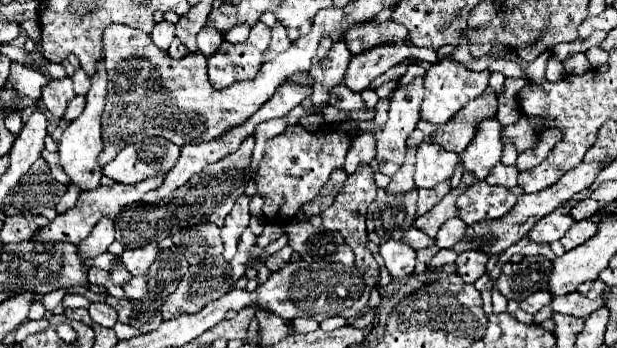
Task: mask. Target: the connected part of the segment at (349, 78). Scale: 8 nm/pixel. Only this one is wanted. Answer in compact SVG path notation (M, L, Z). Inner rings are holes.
M410 40L406 42L394 42L394 46L376 46L370 50L364 50L364 54L356 54L350 60L344 84L350 90L364 90L370 86L370 82L384 74L388 68L396 66L398 62L406 58L416 58L416 60L426 60L426 62L436 62L438 54L434 48L418 48Z

